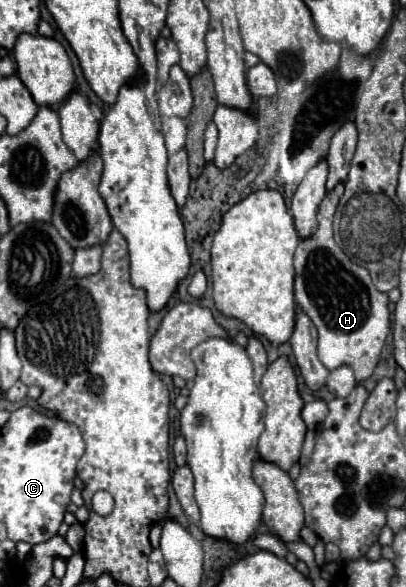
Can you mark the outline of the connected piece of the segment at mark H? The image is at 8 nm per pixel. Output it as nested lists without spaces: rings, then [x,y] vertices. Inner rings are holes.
[[[344,181],[328,191],[320,203],[316,233],[298,243],[294,253],[294,295],[296,303],[318,329],[318,359],[324,367],[332,371],[340,365],[350,365],[356,381],[364,381],[372,375],[376,363],[380,361],[380,351],[390,331],[390,309],[388,295],[378,291],[368,271],[352,263],[334,241],[332,217],[342,195]]]

